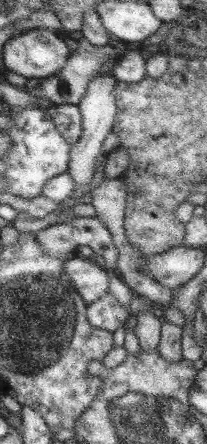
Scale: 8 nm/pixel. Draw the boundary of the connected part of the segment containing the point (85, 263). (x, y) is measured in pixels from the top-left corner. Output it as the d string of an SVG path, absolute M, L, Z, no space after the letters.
M73 255L67 261L67 274L75 280L79 292L89 304L93 304L110 293L111 278L107 269L93 259Z

